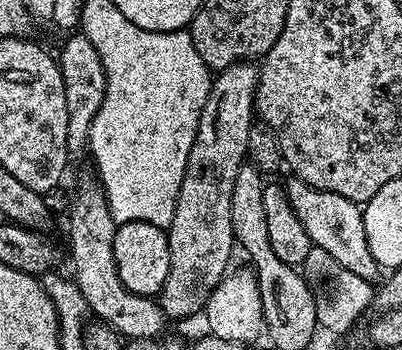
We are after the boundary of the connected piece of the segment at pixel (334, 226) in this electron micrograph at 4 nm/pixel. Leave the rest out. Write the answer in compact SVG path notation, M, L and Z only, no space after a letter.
M290 178L290 183L284 184L287 193L287 201L291 201L291 209L295 209L295 217L303 221L303 229L307 229L307 237L313 242L314 248L319 252L326 251L324 254L330 259L334 259L337 266L355 273L355 277L363 277L370 281L376 280L379 268L375 257L371 257L371 249L367 245L367 237L363 229L363 211L358 204L352 203L347 197L339 197L339 193L327 193L314 187L309 187L302 179Z

